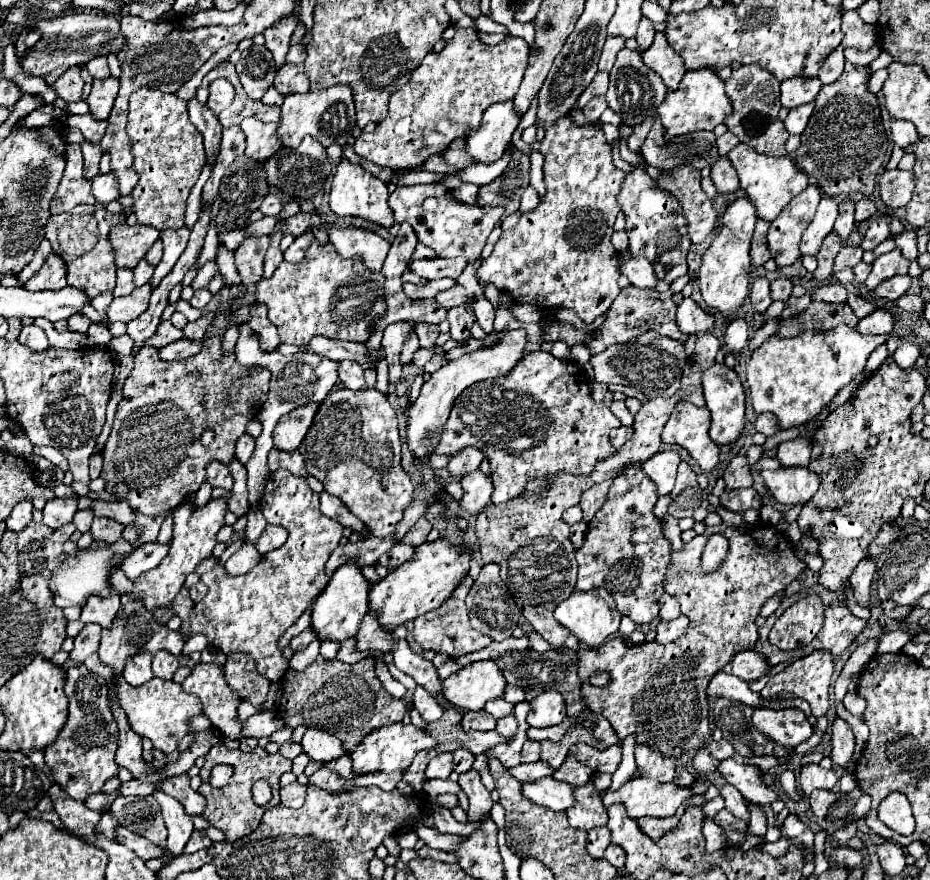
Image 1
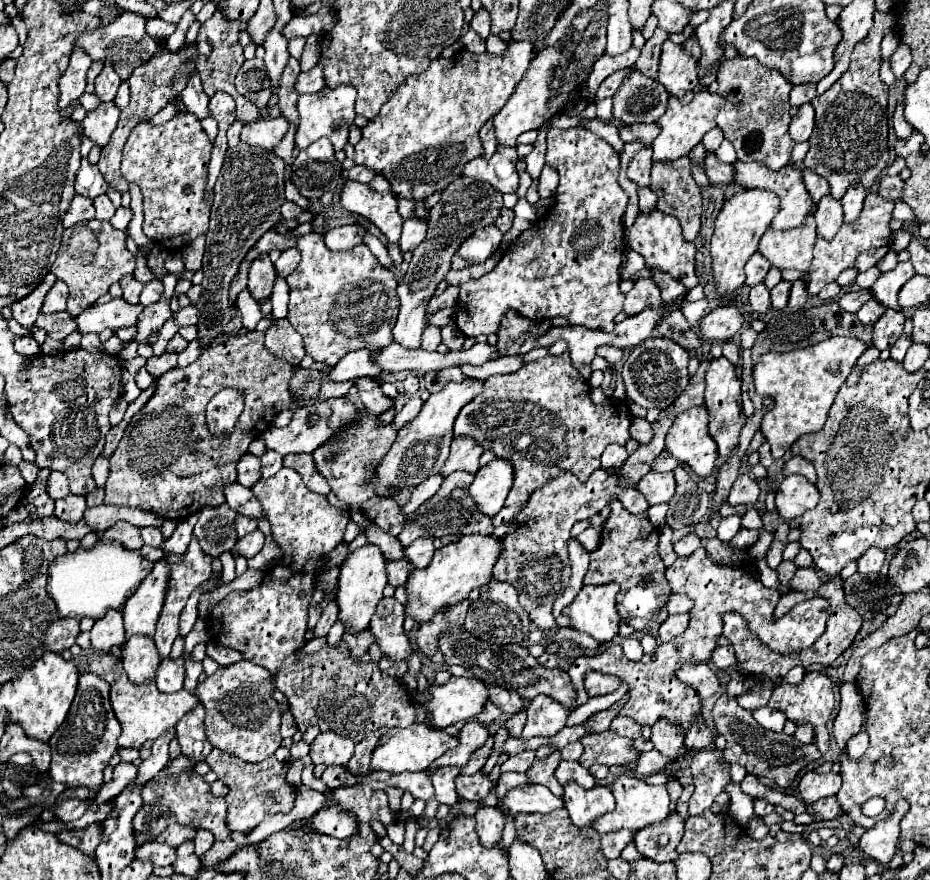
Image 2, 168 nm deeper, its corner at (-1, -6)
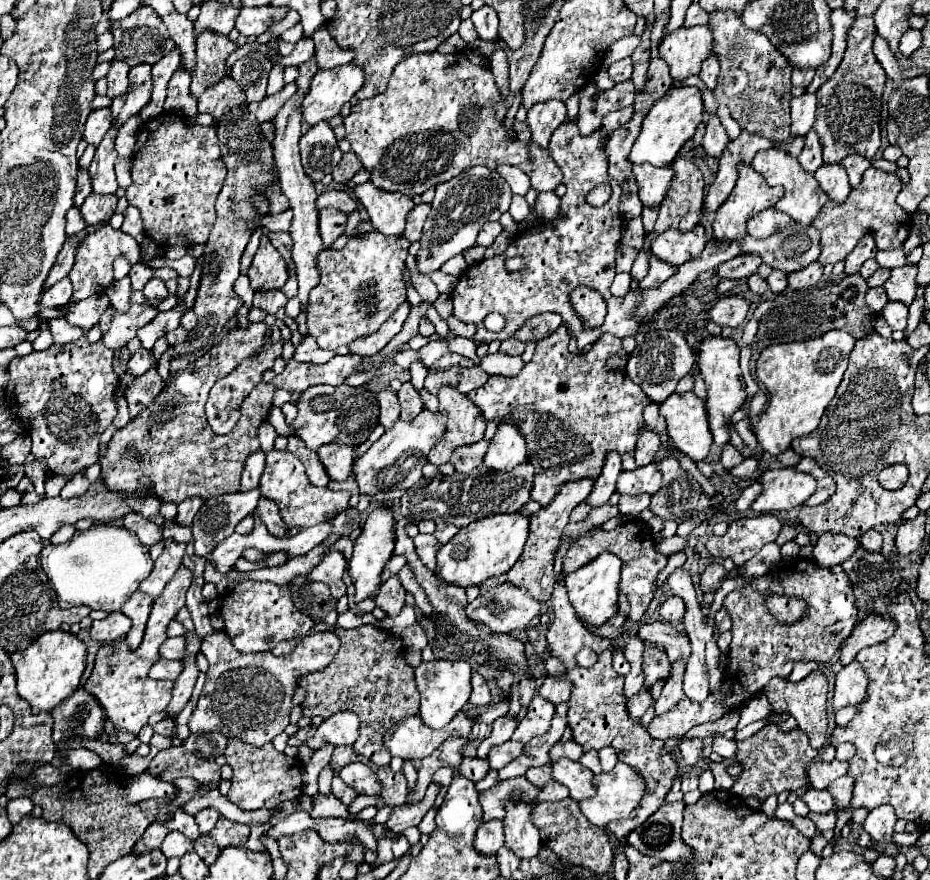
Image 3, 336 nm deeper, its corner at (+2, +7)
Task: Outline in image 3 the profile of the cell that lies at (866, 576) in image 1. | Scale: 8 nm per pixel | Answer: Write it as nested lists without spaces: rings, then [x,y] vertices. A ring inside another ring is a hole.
[[[877,530],[865,532],[865,534],[859,538],[859,542],[861,542],[863,548],[869,550],[869,552],[879,552],[881,546],[883,546],[883,538],[881,538],[881,534],[879,534]]]

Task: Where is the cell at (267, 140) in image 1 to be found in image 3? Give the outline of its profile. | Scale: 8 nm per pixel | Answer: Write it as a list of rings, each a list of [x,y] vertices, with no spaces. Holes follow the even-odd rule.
[[[291,82],[291,84],[285,84],[281,92],[273,94],[273,96],[265,96],[261,102],[249,104],[247,110],[249,110],[261,124],[263,124],[263,122],[271,122],[271,120],[277,116],[279,108],[285,104],[285,100],[295,94],[295,90],[297,90],[297,86],[293,86],[293,82]]]

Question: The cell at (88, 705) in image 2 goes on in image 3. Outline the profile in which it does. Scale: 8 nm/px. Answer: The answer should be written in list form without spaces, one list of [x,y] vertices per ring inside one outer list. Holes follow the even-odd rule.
[[[79,686],[61,706],[53,712],[53,742],[69,742],[73,738],[97,740],[105,732],[105,710],[99,700],[85,688]]]

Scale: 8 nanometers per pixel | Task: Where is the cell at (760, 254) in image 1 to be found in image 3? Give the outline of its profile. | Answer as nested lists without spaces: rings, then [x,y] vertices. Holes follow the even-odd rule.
[[[739,254],[733,260],[727,260],[717,268],[719,278],[749,278],[761,264],[759,254]]]

